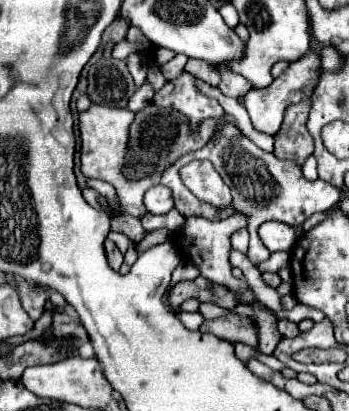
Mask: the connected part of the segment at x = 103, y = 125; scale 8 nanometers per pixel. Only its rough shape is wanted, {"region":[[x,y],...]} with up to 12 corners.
{"region":[[130,109],[80,113],[82,173],[108,181],[122,205],[136,183],[122,177]]}

